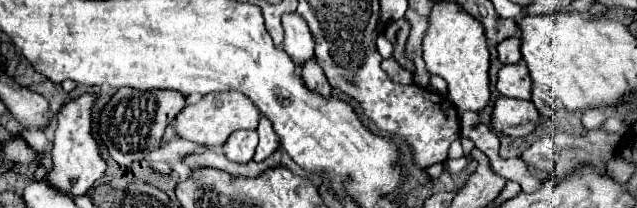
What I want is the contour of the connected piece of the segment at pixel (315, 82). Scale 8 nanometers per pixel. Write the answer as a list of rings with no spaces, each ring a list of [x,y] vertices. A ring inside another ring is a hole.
[[[310,58],[308,62],[304,62],[304,66],[302,66],[302,78],[304,78],[304,82],[306,82],[308,88],[318,90],[322,96],[330,96],[332,94],[332,88],[326,82],[326,74],[322,74],[322,68],[318,66],[316,58]]]

